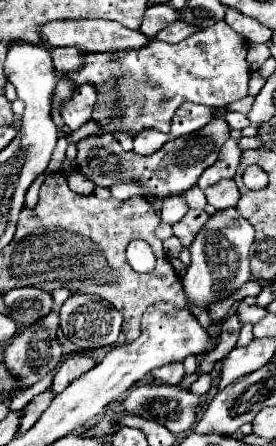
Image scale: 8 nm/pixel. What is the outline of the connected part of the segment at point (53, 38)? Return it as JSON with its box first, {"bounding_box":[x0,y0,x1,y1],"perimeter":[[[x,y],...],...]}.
{"bounding_box":[40,20,150,54],"perimeter":[[[56,20],[44,24],[40,28],[40,34],[52,46],[76,46],[82,52],[108,52],[108,54],[142,50],[150,42],[150,38],[140,34],[140,30],[128,30],[122,24],[112,20]]]}

